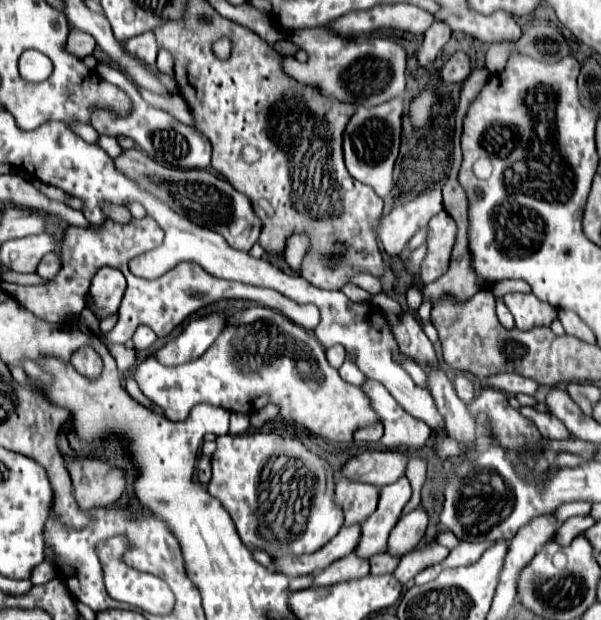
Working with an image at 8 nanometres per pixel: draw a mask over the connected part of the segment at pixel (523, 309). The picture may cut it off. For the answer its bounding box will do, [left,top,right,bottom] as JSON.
[505,293,557,331]

